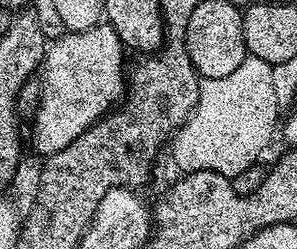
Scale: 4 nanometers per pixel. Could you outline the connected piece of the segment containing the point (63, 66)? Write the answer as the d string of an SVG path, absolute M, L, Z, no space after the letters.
M100 23L93 28L83 32L64 32L61 37L54 38L44 56L44 63L41 67L45 71L45 81L43 87L40 107L33 121L31 137L29 133L29 143L34 149L41 153L43 157L48 157L77 139L78 135L84 133L89 126L93 126L118 104L127 89L127 66L125 67L126 48L117 35L114 28L109 23Z

